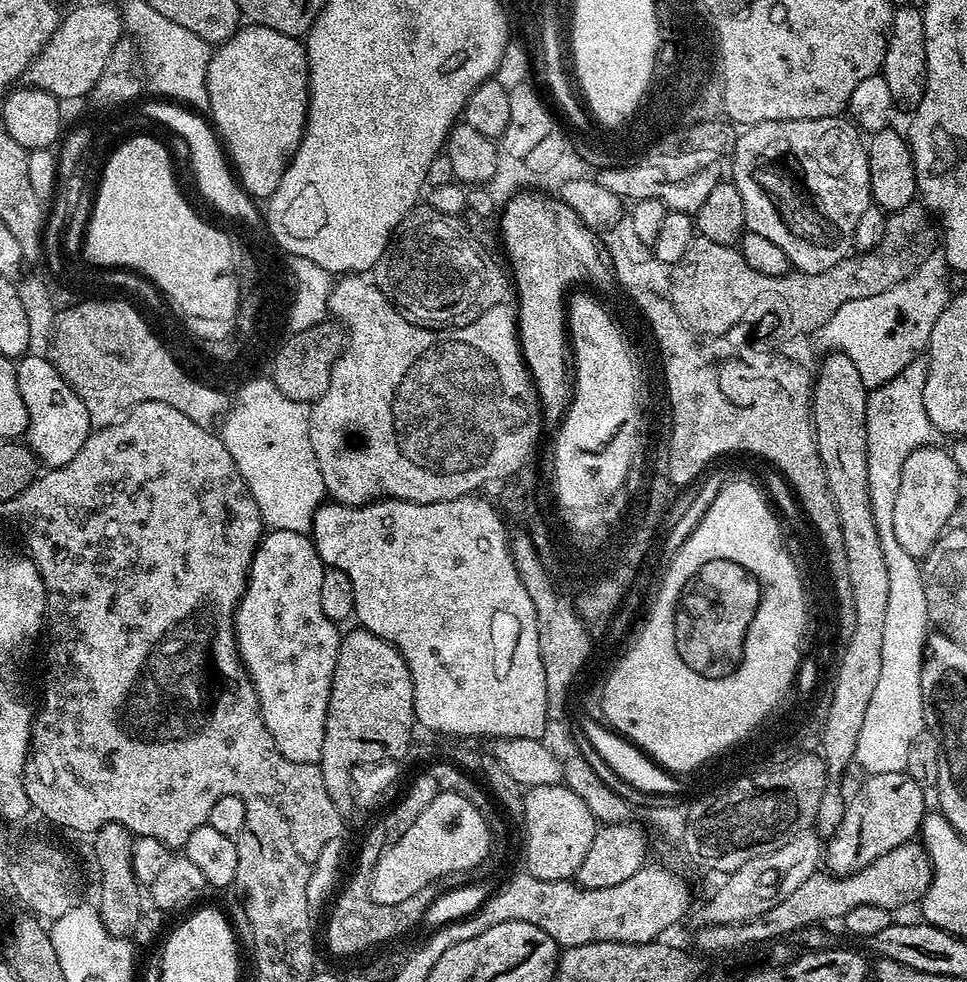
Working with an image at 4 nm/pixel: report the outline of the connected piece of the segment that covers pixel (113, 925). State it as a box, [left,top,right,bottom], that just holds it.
[91,824,142,937]

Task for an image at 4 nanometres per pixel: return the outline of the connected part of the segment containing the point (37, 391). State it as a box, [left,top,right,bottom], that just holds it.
[16,355,94,469]

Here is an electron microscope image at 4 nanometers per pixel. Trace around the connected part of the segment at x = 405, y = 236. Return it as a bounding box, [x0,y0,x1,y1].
[374,206,510,330]

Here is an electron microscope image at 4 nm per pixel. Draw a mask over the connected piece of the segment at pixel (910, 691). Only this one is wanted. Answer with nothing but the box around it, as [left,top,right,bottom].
[855,359,938,776]

